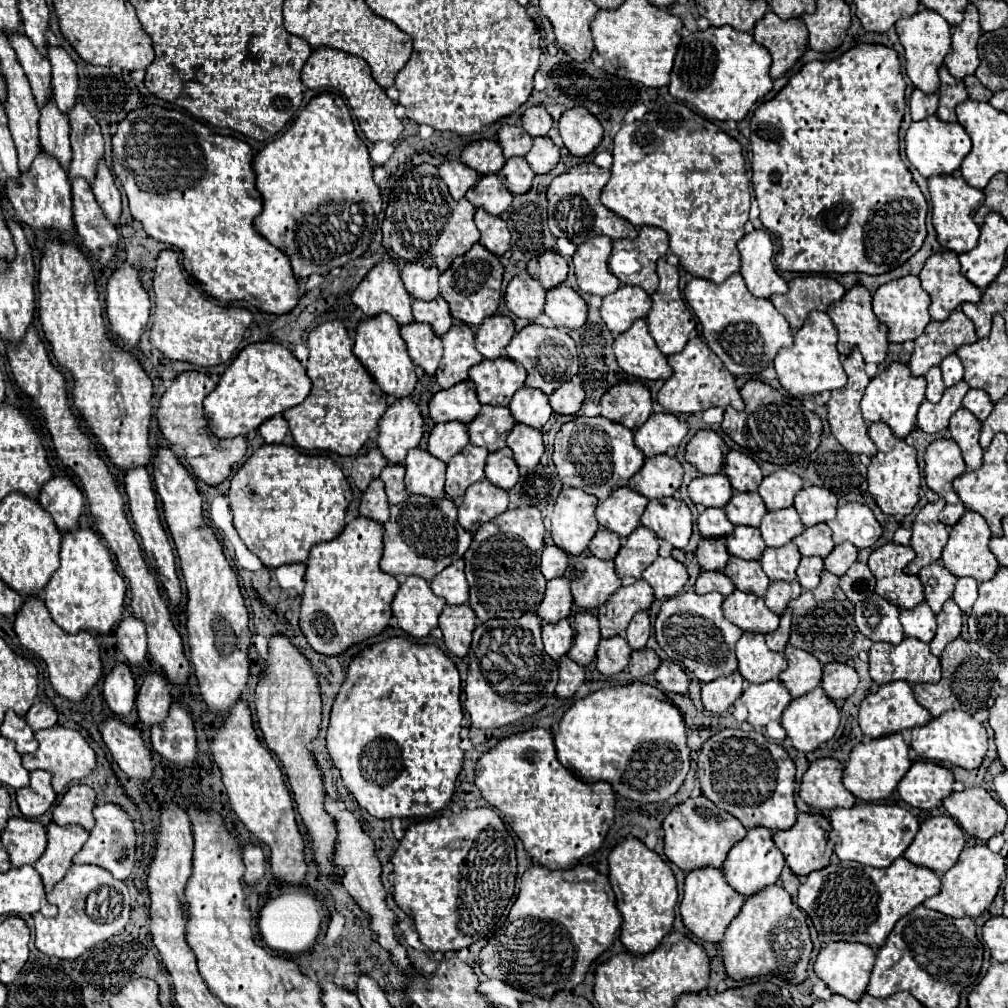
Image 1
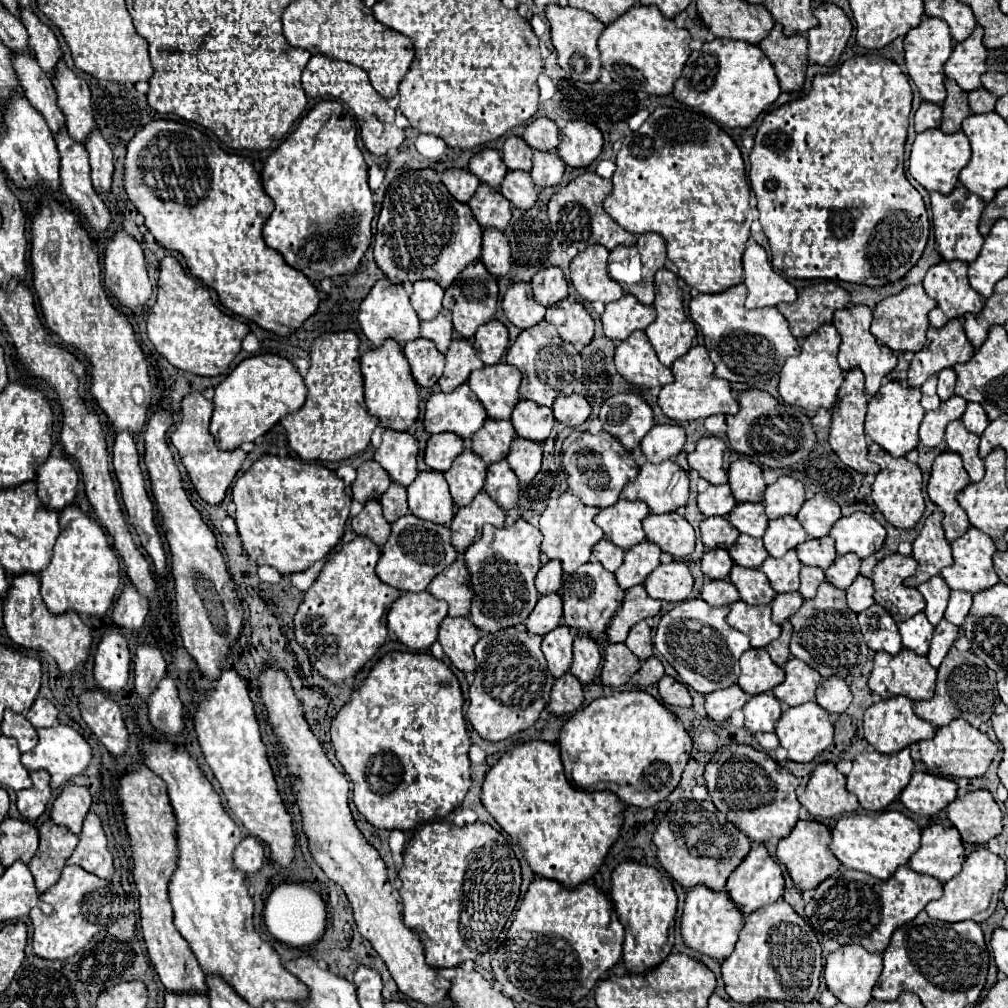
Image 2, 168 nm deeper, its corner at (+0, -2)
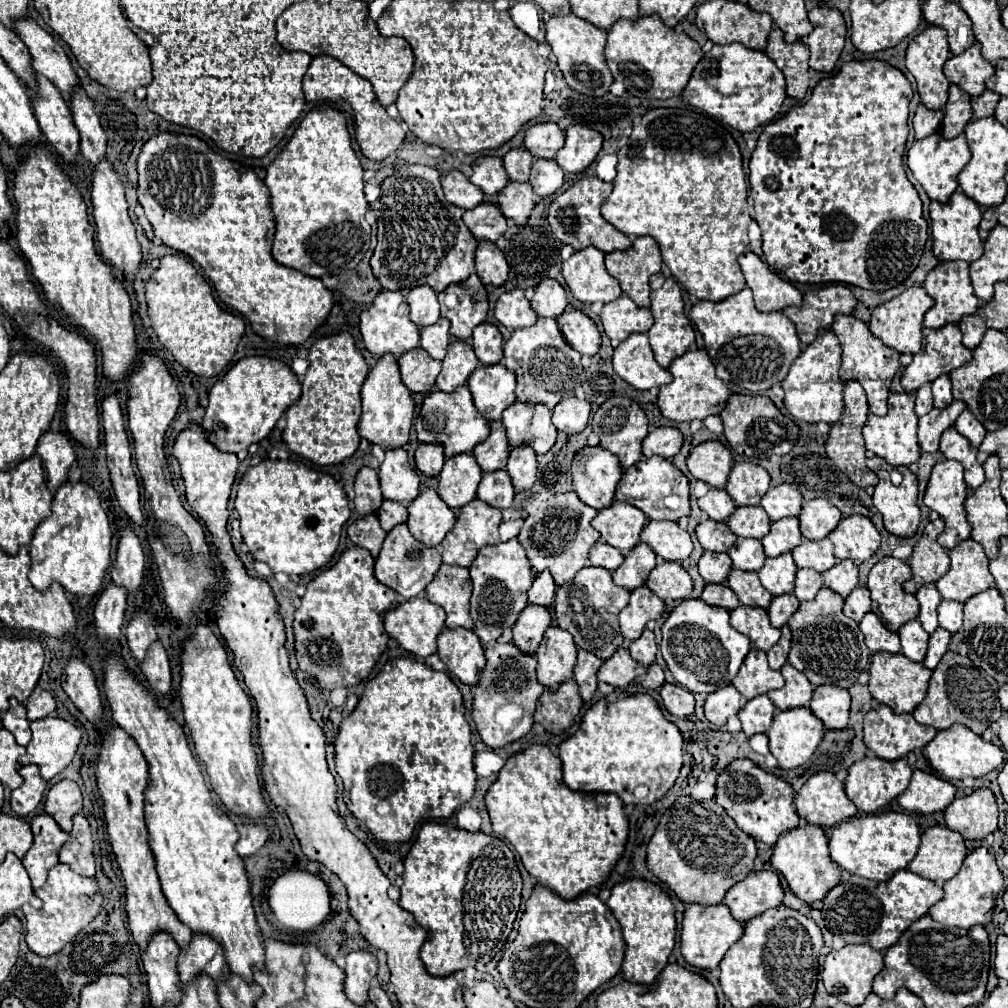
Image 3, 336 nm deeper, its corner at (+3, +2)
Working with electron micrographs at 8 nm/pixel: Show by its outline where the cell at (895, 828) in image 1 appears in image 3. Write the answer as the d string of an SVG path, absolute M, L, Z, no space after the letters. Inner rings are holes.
M880 812L854 816L834 826L830 836L832 860L850 874L870 880L890 880L896 870L902 870L916 856L920 844L920 828L916 820L904 812Z

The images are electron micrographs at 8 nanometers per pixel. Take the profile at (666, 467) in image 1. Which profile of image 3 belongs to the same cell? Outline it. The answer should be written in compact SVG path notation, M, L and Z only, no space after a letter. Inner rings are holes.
M656 456L642 458L640 464L624 470L616 488L616 500L638 506L650 520L678 520L690 514L688 478L670 460Z

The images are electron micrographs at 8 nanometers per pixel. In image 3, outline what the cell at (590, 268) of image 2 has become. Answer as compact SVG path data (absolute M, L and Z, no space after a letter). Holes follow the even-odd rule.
M594 246L574 252L564 264L562 274L572 296L580 302L612 302L622 290L616 278L606 272L604 252Z

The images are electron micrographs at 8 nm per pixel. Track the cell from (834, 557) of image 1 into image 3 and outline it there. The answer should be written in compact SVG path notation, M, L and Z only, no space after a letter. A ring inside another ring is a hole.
M840 560L828 572L824 572L822 578L826 588L846 598L858 586L858 566L852 560Z

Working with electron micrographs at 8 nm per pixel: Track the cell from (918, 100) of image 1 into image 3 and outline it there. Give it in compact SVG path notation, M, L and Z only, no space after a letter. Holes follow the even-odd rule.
M920 104L916 108L914 120L912 120L916 138L920 140L924 136L930 136L930 132L938 132L940 130L940 124L942 124L942 116L944 116L942 110L930 110L924 104Z

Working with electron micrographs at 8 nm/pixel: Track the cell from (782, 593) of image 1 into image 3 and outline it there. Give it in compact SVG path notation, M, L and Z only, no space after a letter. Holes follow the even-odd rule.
M782 594L776 596L768 608L768 616L770 616L770 624L774 628L780 628L788 622L788 618L798 610L800 600L794 594Z

